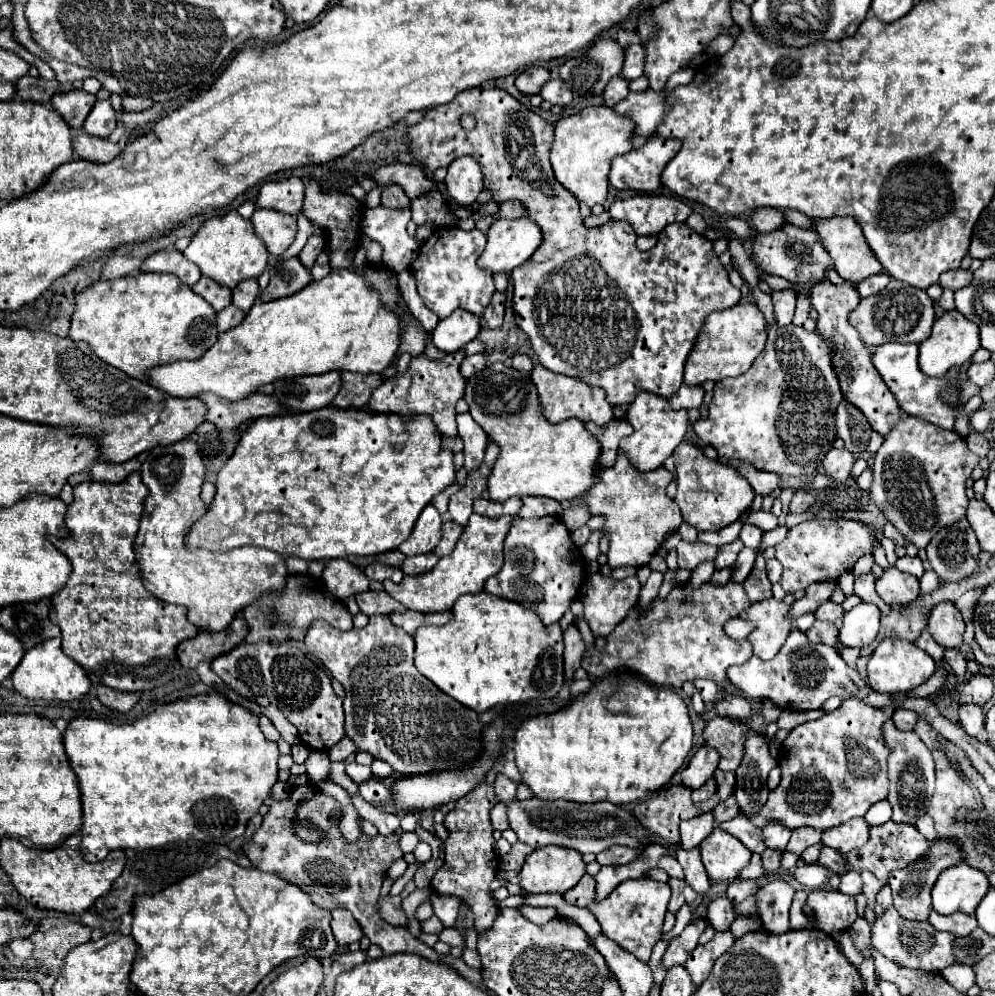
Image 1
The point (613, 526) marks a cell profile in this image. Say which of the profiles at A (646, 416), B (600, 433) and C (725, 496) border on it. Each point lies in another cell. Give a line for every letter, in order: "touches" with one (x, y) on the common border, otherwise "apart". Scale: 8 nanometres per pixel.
A: touches (635, 465)
B: touches (613, 463)
C: touches (679, 509)

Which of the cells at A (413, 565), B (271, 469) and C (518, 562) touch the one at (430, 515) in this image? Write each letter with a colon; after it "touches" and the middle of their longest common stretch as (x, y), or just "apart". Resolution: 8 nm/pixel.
A: touches (420, 554)
B: touches (414, 524)
C: apart

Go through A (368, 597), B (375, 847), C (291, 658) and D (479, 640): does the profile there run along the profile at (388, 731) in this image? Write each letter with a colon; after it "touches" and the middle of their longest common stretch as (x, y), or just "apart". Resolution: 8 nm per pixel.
A: touches (381, 614)
B: apart
C: touches (310, 656)
D: touches (435, 684)

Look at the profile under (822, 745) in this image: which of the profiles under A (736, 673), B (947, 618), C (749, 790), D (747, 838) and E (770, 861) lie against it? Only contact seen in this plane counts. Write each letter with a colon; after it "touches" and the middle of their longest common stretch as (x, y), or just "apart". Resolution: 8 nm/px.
A: touches (869, 704)
B: touches (934, 640)
C: touches (761, 807)
D: touches (753, 823)
E: apart

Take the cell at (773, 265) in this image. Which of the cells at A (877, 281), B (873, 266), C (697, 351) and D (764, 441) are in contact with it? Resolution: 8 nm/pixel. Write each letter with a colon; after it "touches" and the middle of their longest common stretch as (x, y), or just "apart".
A: apart
B: touches (823, 246)
C: apart
D: touches (753, 260)

